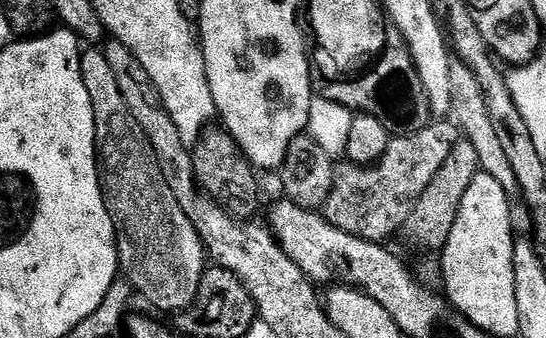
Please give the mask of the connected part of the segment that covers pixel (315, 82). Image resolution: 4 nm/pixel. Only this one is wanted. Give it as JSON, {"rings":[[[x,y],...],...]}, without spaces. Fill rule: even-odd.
{"rings":[[[387,37],[386,49],[366,72],[366,78],[358,78],[355,82],[329,82],[324,75],[314,72],[310,75],[310,84],[317,97],[347,106],[352,112],[376,116],[392,136],[414,133],[431,123],[430,101],[424,92],[424,84],[420,84],[414,62],[404,53],[397,37]],[[401,66],[406,70],[398,70]]]}

